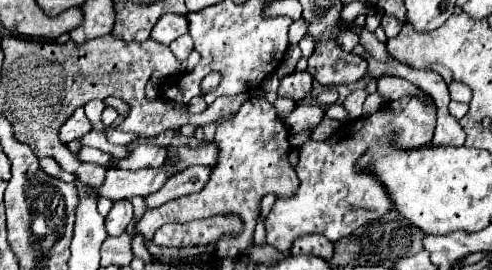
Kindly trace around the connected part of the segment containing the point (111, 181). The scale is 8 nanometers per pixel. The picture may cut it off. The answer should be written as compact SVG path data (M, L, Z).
M167 157L161 167L145 167L145 169L109 169L107 177L97 191L101 197L107 197L111 201L115 199L131 199L135 195L151 195L159 191L169 175L169 169L173 167L173 159Z

